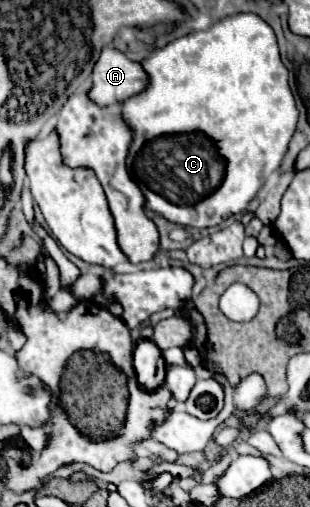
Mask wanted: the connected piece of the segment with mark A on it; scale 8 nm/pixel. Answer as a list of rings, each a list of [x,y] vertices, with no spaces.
[[[104,46],[100,58],[92,70],[92,86],[88,90],[88,98],[110,110],[120,110],[120,104],[138,92],[144,90],[148,82],[146,72],[140,62],[130,60],[126,54]]]

